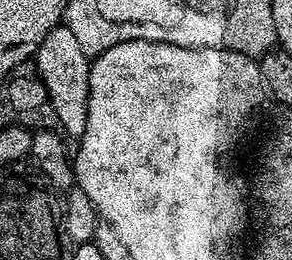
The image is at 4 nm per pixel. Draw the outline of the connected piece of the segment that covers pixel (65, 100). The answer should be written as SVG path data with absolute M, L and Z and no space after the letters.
M66 23L56 25L53 31L49 31L49 35L45 35L45 39L41 39L39 49L33 58L34 65L36 69L34 72L42 83L43 90L47 93L49 103L59 120L58 128L68 138L69 136L72 139L82 137L87 122L91 61L87 53L81 51L81 43L77 43L77 38L73 35L73 31L69 31Z

